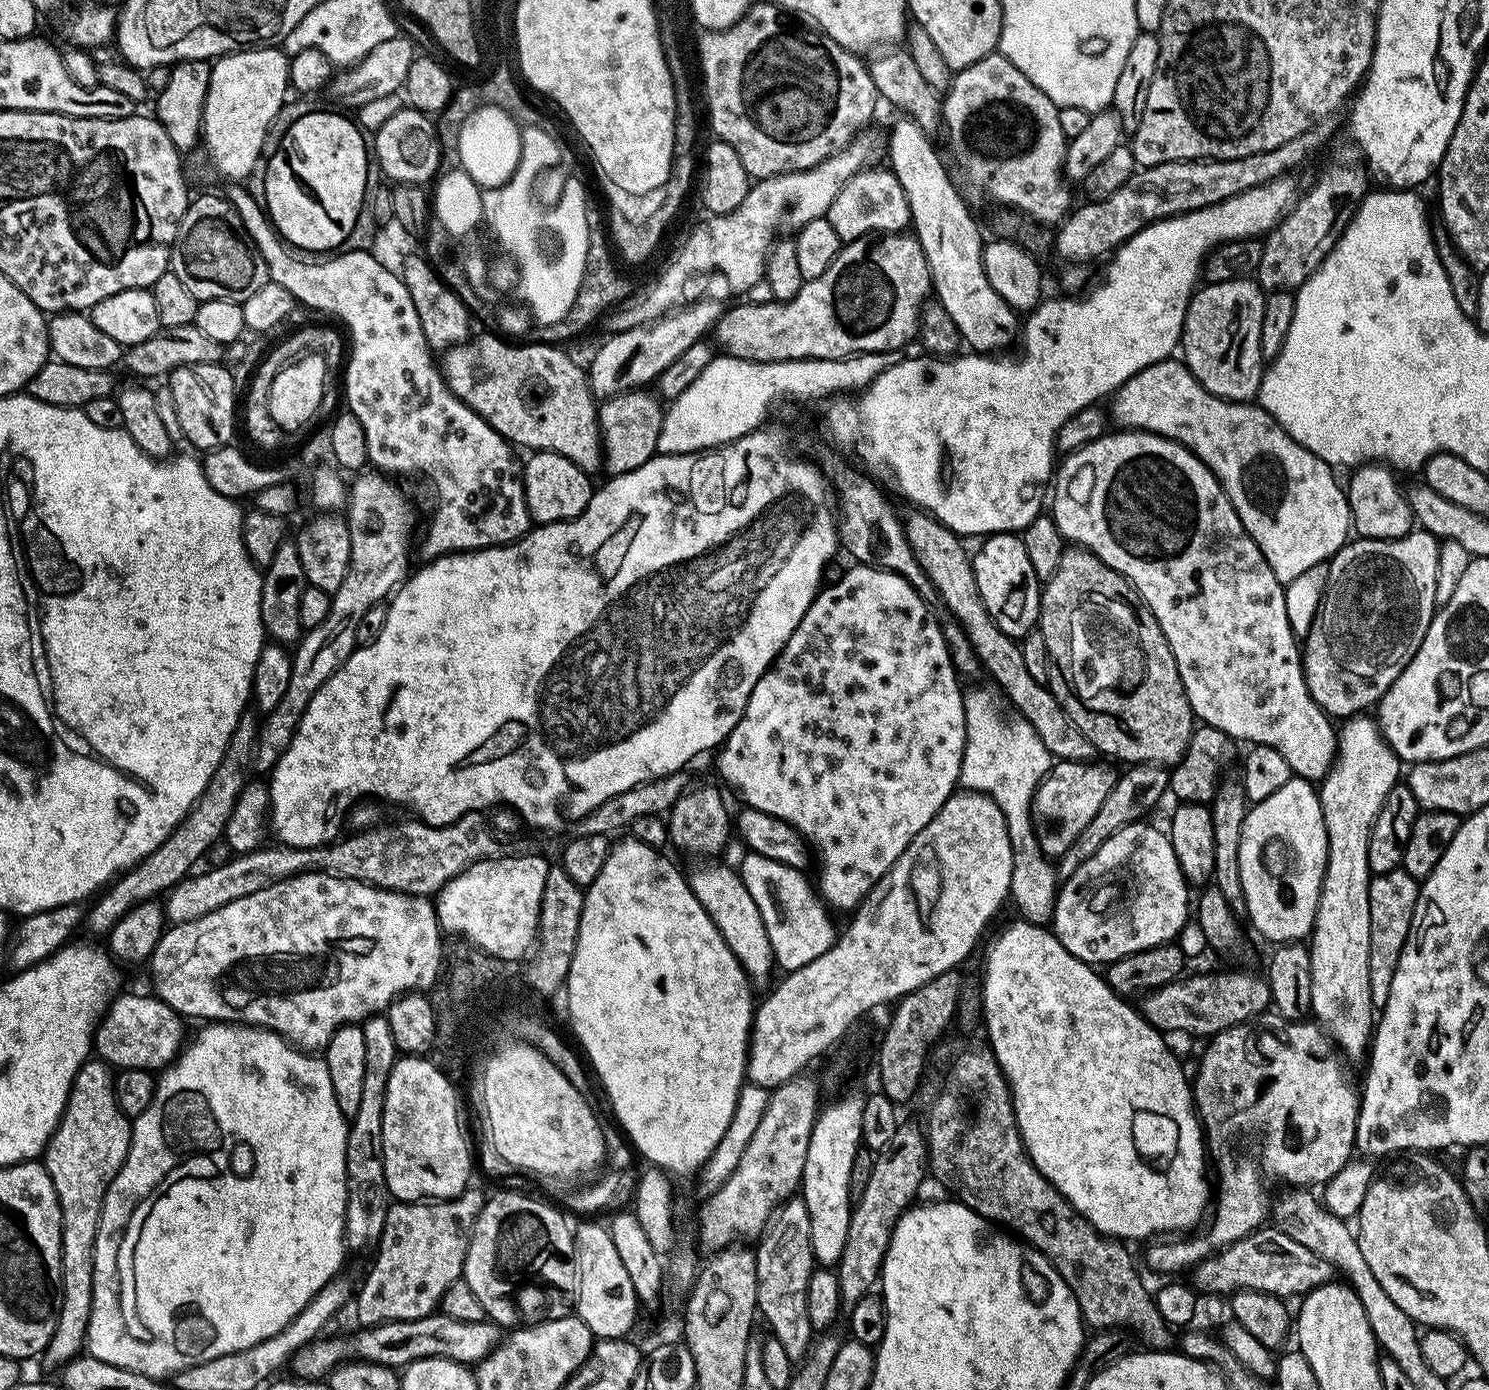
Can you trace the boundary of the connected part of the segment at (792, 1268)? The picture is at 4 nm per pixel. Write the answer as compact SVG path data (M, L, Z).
M791 1198L779 1204L772 1216L768 1220L768 1225L758 1237L755 1245L756 1254L756 1274L758 1280L758 1302L756 1307L759 1315L764 1315L764 1320L768 1323L771 1339L777 1340L786 1350L786 1354L793 1362L804 1359L808 1352L808 1347L812 1345L814 1329L810 1326L810 1314L806 1314L806 1290L810 1286L810 1278L814 1271L814 1261L812 1259L812 1243L810 1242L810 1216L804 1206L803 1199Z

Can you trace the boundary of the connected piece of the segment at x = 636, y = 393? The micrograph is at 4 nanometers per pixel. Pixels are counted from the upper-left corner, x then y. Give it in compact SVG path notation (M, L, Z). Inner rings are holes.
M633 389L609 396L597 407L599 418L602 466L607 475L620 475L637 469L657 453L657 434L661 430L664 408L661 401L643 389Z

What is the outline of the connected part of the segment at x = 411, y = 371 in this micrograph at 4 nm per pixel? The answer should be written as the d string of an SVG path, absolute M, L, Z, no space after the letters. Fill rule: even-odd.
M236 186L230 193L230 199L234 210L238 214L238 218L242 218L242 226L246 230L246 234L256 244L256 248L260 252L260 256L266 262L268 267L268 279L271 283L278 286L286 286L286 290L290 290L290 294L295 298L297 305L305 304L308 308L317 308L320 312L329 312L332 316L337 316L342 323L348 327L348 332L352 335L352 348L350 344L350 352L360 356L360 360L347 361L346 371L343 373L344 380L344 396L349 400L346 404L347 411L353 412L358 418L358 422L362 426L362 430L366 434L366 446L368 447L368 464L373 469L379 470L384 474L393 474L397 472L400 476L425 476L426 479L432 480L432 492L436 495L436 516L432 522L432 544L428 544L424 548L424 552L428 558L437 556L446 556L449 554L459 554L462 552L475 552L478 548L498 548L502 544L512 544L516 540L521 540L530 530L530 517L528 515L528 507L524 501L524 482L518 475L518 460L512 457L514 452L513 445L509 444L504 437L499 436L495 430L483 420L474 410L470 410L470 406L466 406L457 398L445 382L441 369L432 359L434 353L426 342L426 334L422 334L422 322L418 322L418 312L414 310L414 302L410 302L410 294L406 290L403 279L399 275L386 270L381 263L376 262L368 250L365 251L341 251L339 254L329 255L321 264L315 264L315 259L304 258L299 264L293 253L286 247L285 241L278 235L272 221L268 219L265 205L261 203L257 197L253 196L251 191L244 186Z

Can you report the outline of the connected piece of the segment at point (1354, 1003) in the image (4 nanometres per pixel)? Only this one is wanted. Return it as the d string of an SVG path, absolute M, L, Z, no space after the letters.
M1357 714L1345 719L1343 724L1344 729L1341 727L1338 732L1335 763L1333 763L1332 769L1328 771L1327 776L1324 777L1318 788L1320 805L1322 806L1322 818L1328 831L1328 865L1324 868L1324 888L1320 891L1320 901L1316 911L1316 924L1312 927L1312 935L1310 937L1310 951L1312 954L1312 1016L1319 1021L1324 1031L1334 1041L1335 1047L1347 1059L1349 1056L1352 1060L1360 1060L1363 1056L1365 1059L1369 1055L1374 1035L1374 1009L1370 998L1370 970L1368 969L1368 959L1370 958L1370 898L1368 897L1368 881L1370 873L1366 850L1370 846L1370 830L1374 826L1374 818L1378 814L1378 810L1382 810L1382 802L1386 802L1386 794L1390 794L1390 790L1401 779L1402 768L1400 772L1400 767L1402 767L1402 761L1396 755L1396 751L1384 741L1384 735L1380 733L1380 725L1371 715Z

